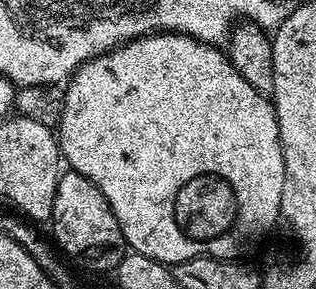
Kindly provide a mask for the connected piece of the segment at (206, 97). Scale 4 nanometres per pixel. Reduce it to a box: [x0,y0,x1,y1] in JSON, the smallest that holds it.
[57,33,285,267]

